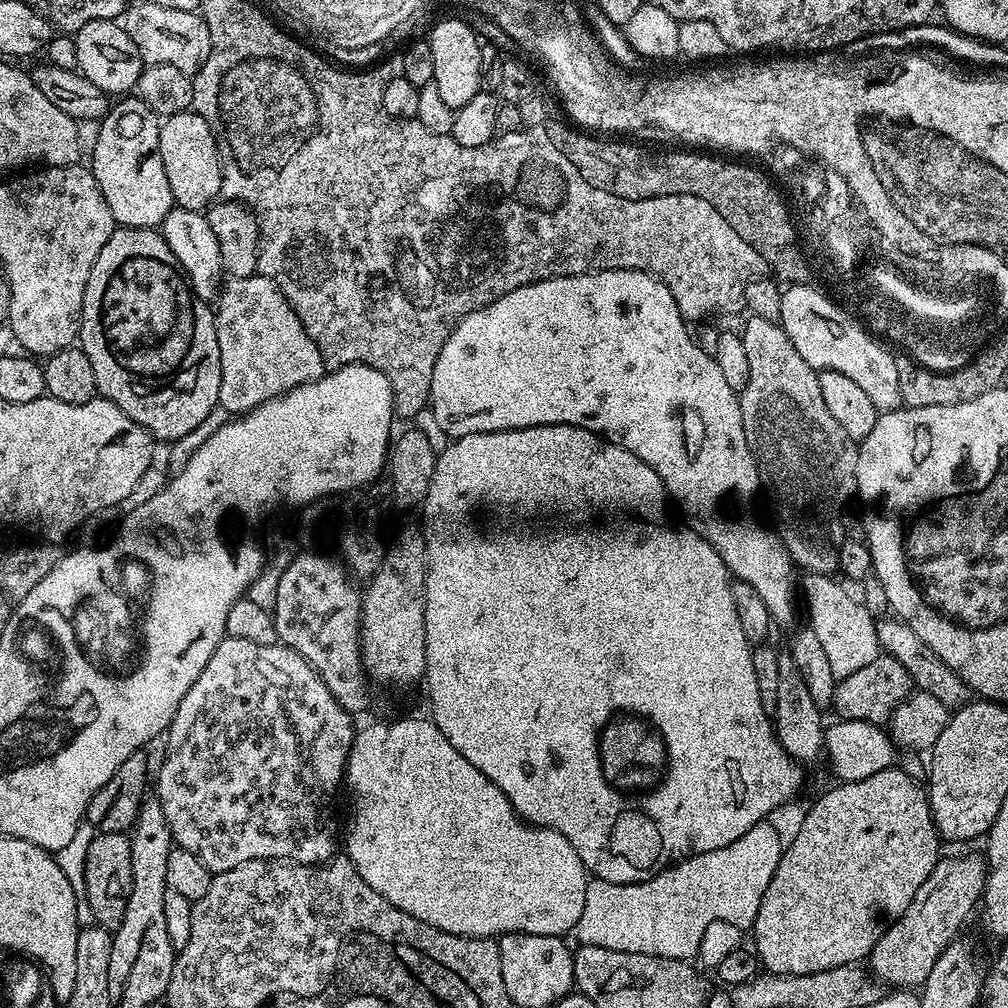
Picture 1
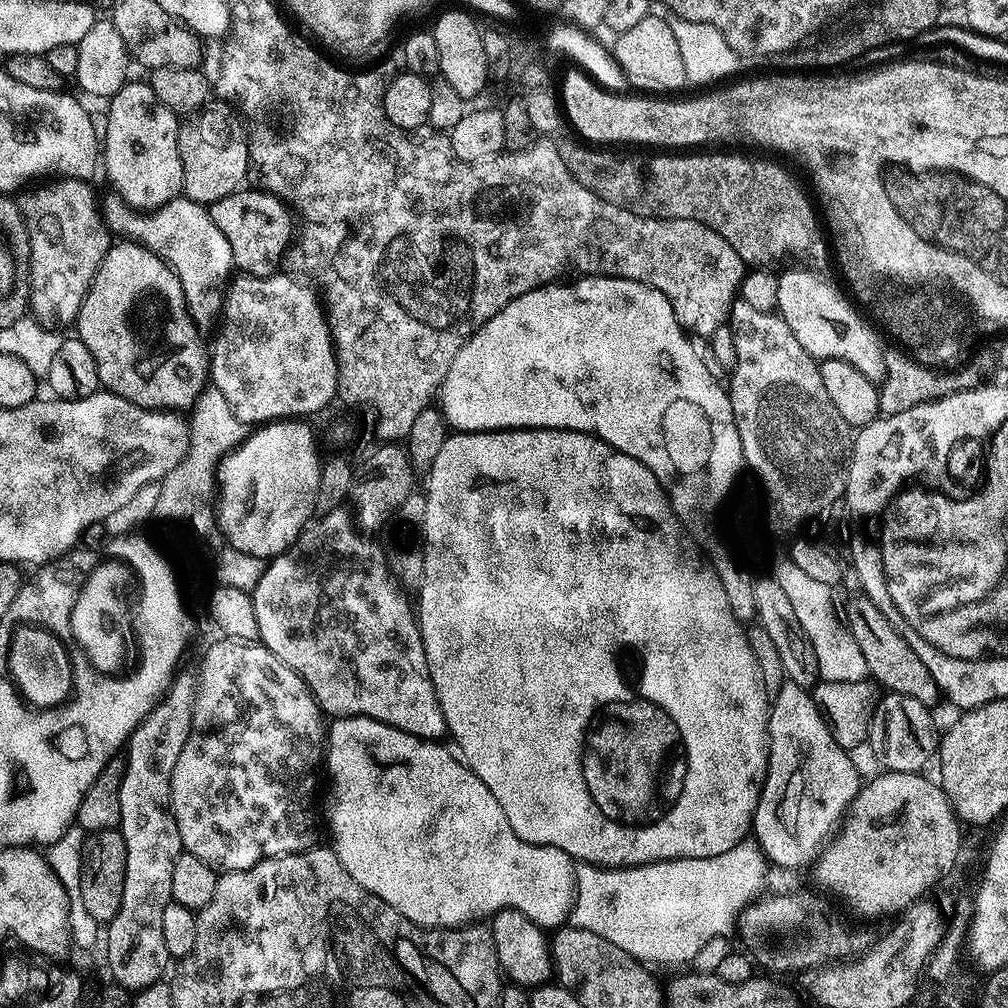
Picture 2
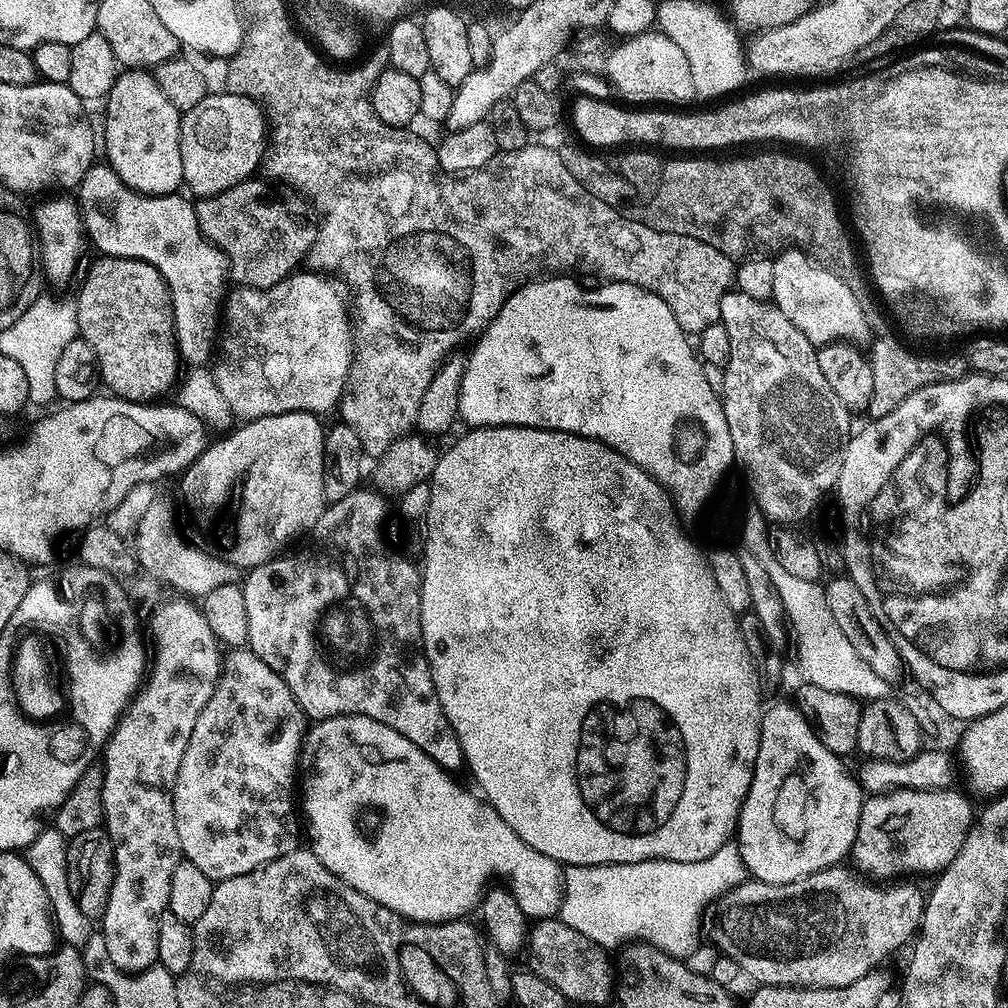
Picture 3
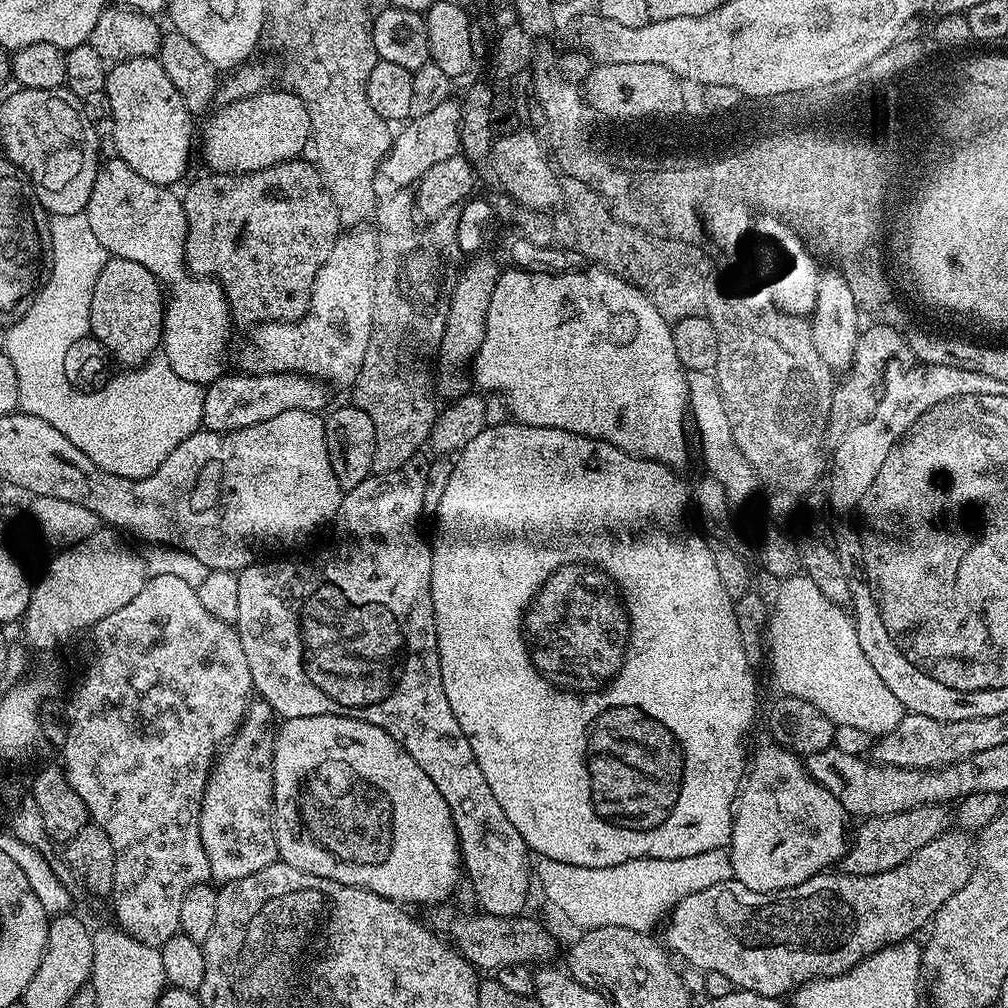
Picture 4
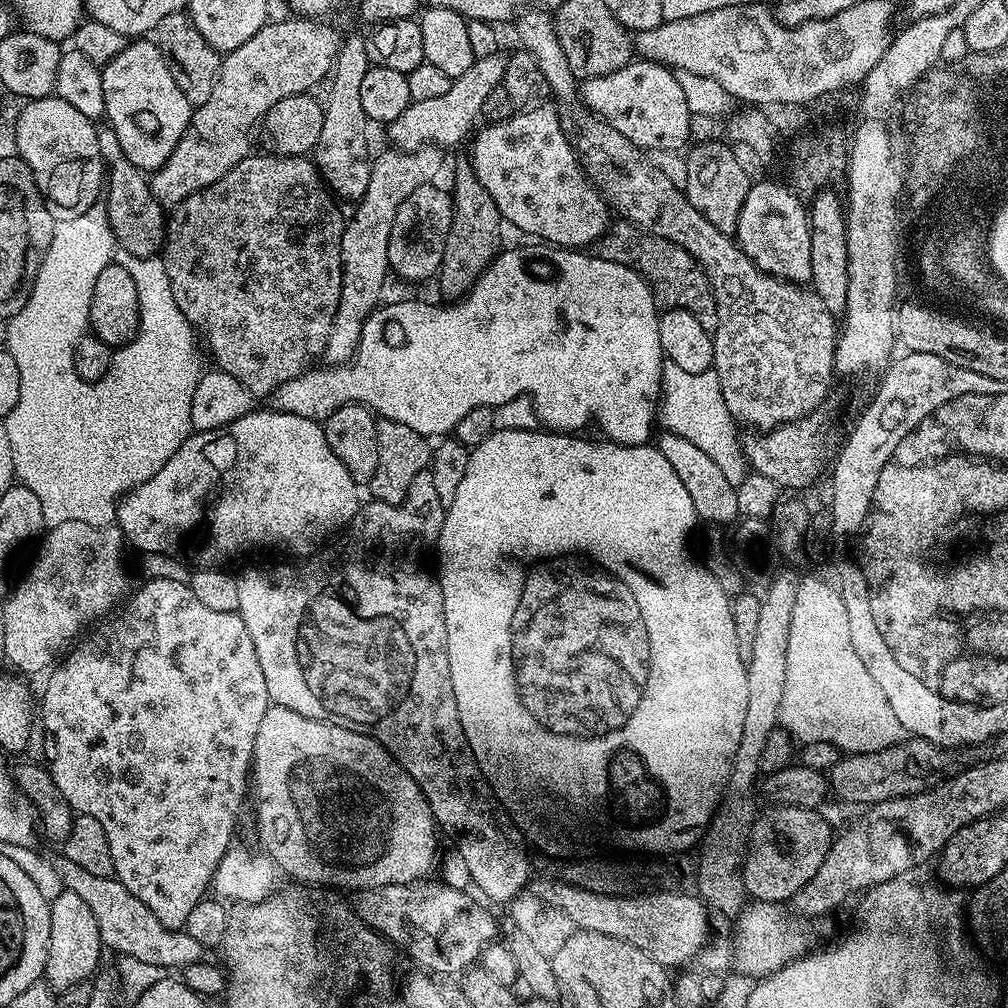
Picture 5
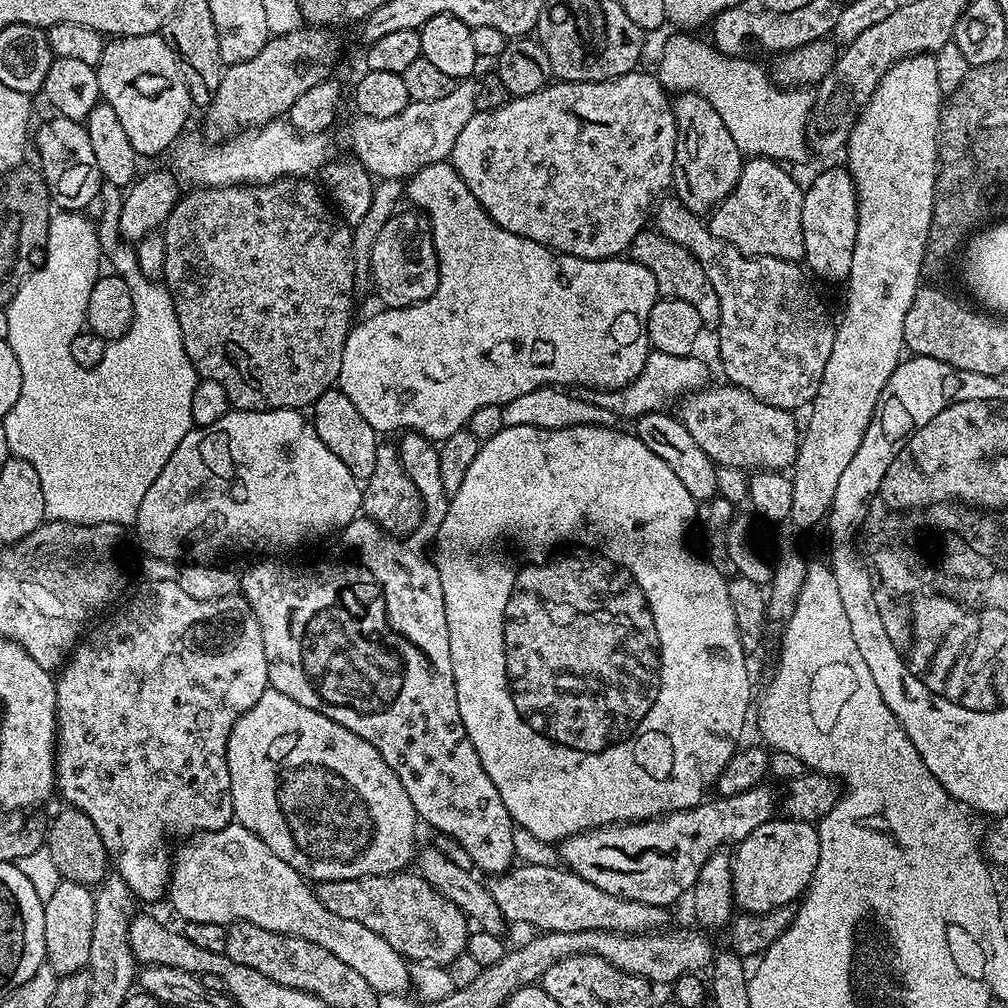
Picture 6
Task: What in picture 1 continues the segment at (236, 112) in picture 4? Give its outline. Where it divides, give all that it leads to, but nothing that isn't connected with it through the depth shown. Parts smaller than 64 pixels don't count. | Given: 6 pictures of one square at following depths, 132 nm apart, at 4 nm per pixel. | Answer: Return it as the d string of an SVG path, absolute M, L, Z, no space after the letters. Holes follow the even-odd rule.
M195 110L167 117L160 125L162 164L170 182L175 207L203 213L221 195L225 174L225 169L220 168L222 148L217 133L215 136L211 127L209 117Z

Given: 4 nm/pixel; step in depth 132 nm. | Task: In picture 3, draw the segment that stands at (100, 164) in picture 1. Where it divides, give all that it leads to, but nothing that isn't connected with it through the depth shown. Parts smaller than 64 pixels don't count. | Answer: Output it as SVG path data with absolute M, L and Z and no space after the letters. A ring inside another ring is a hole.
M148 70L121 71L116 77L114 86L108 92L104 106L102 112L106 122L106 142L103 155L122 182L146 196L166 196L179 193L184 183L182 150L180 149L180 117L182 114L172 105L170 98L162 94L162 86L158 86L155 75Z

